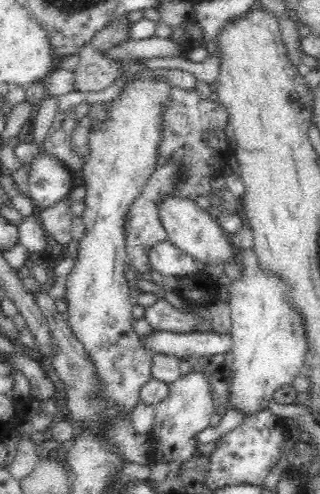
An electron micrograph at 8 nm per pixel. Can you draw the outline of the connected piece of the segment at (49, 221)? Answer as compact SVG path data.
M69 193L60 200L56 200L52 206L40 211L40 220L42 220L44 230L62 246L67 246L73 240L70 235L70 226L74 217L70 211L71 206Z

